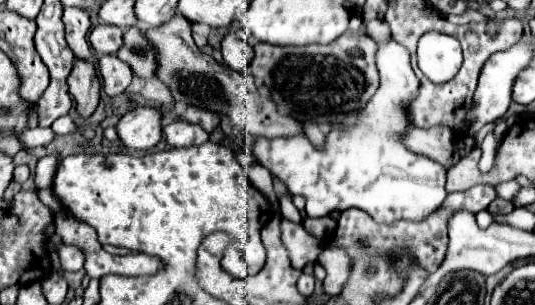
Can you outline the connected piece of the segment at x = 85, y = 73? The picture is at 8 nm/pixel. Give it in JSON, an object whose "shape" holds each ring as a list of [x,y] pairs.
{"shape":[[[75,60],[75,66],[69,74],[69,94],[75,100],[77,112],[81,118],[89,118],[99,104],[101,84],[91,62]]]}

